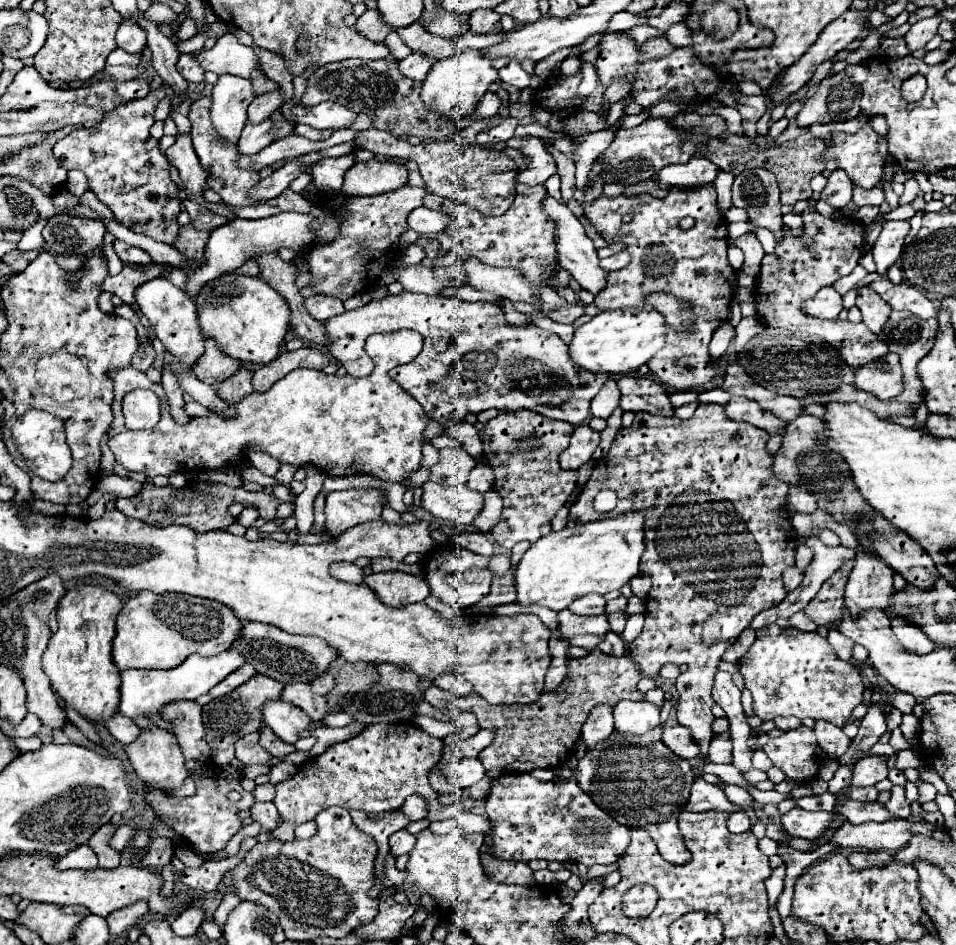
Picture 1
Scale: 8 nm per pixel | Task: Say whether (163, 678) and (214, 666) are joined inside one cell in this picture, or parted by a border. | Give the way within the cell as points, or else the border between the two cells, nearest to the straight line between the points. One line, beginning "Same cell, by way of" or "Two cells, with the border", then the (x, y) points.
Same cell, by way of (186, 678)

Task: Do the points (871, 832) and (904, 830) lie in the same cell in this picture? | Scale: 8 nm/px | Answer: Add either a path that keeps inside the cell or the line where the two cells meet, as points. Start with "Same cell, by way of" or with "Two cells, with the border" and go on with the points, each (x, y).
Same cell, by way of (889, 837)

